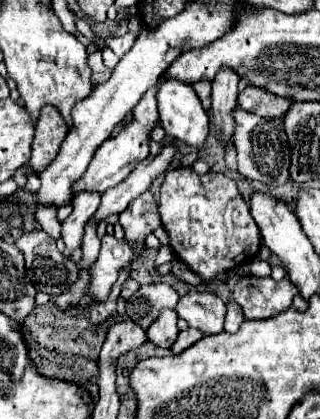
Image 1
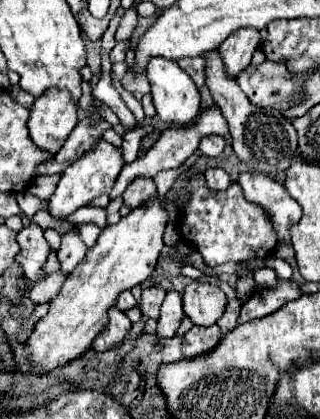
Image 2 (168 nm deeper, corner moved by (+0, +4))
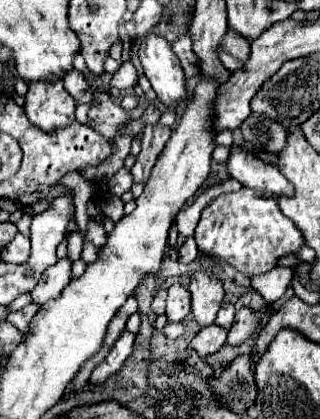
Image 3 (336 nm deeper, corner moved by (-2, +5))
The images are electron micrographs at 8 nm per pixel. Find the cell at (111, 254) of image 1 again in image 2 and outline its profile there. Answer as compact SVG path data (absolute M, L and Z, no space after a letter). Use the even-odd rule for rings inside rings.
M159 195L155 199L151 197L141 207L121 217L117 225L107 225L101 231L97 243L75 267L71 279L65 279L57 297L49 303L47 315L35 323L35 329L27 339L31 373L49 375L57 367L65 367L73 359L83 357L91 349L95 337L107 329L107 311L117 303L119 293L145 283L153 275L169 219L163 203L165 199Z

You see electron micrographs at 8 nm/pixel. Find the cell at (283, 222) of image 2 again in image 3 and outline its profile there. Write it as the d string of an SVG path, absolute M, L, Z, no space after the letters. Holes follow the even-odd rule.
M233 150L227 162L231 178L239 180L245 188L253 190L267 190L275 198L289 196L295 192L291 182L279 172L277 166L265 164L259 158L247 154L245 150Z

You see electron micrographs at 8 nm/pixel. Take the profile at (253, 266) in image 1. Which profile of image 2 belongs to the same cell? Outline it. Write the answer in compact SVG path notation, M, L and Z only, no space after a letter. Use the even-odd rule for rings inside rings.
M269 267L257 269L257 271L255 271L255 275L253 275L253 279L255 279L257 287L261 287L261 289L273 287L273 285L279 281L279 279L277 279L277 275L275 275L275 271L273 271L273 269L269 269Z

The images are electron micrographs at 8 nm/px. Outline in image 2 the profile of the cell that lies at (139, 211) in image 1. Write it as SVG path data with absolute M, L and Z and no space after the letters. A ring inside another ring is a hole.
M137 177L137 179L133 179L133 183L129 183L129 187L125 189L123 199L125 199L125 205L129 205L131 209L135 209L135 207L139 207L141 203L145 203L149 197L153 197L155 193L157 193L157 189L155 189L153 179L149 179L149 177Z

